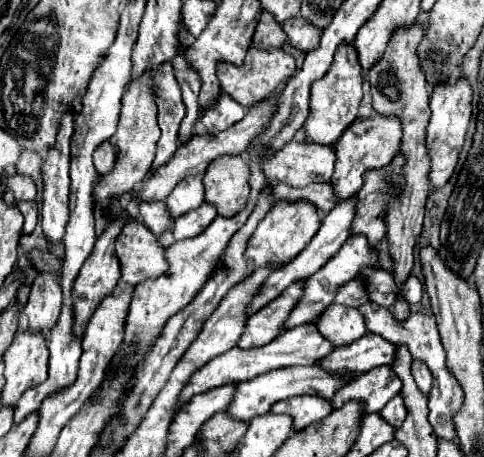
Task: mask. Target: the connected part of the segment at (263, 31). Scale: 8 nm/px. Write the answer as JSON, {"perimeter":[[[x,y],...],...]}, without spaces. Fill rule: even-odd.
{"perimeter":[[[261,12],[259,24],[253,34],[253,42],[259,48],[281,48],[287,42],[287,34],[283,32],[275,16],[271,16],[271,12]]]}

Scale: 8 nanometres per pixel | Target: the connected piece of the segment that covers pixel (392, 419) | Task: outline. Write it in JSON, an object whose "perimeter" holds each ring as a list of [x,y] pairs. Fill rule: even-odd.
{"perimeter":[[[401,394],[393,396],[391,402],[385,404],[385,408],[381,410],[381,416],[395,428],[399,428],[399,424],[403,424],[403,420],[407,418],[407,406],[405,406],[405,400]]]}

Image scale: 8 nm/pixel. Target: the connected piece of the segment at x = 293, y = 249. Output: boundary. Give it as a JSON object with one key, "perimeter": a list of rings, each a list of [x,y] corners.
{"perimeter":[[[277,200],[271,208],[271,212],[267,212],[267,216],[259,222],[259,228],[255,230],[255,236],[251,236],[251,244],[247,244],[247,256],[251,256],[251,260],[255,260],[255,268],[267,264],[267,262],[275,262],[275,264],[285,264],[289,260],[293,260],[315,236],[315,232],[321,226],[321,216],[319,216],[319,208],[307,200]]]}

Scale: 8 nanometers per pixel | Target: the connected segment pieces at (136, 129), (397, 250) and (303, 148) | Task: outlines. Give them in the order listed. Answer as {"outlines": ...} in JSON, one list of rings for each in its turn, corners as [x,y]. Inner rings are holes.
{"outlines":[[[[155,70],[143,72],[137,80],[133,80],[123,94],[123,108],[121,118],[117,124],[115,136],[111,136],[111,144],[119,148],[119,158],[107,176],[101,178],[99,188],[95,188],[95,200],[99,208],[107,208],[113,198],[119,198],[119,194],[127,194],[139,186],[139,182],[147,176],[151,170],[151,162],[155,158],[157,140],[161,136],[161,130],[157,126],[157,104],[155,104]]],[[[411,24],[401,26],[391,34],[391,40],[387,42],[387,48],[377,64],[367,72],[367,80],[371,84],[369,92],[373,98],[373,108],[379,114],[397,114],[403,120],[403,148],[401,152],[407,156],[407,170],[405,170],[405,190],[399,198],[393,198],[387,212],[387,238],[389,238],[389,252],[395,260],[395,282],[401,284],[401,280],[407,280],[413,268],[413,246],[421,232],[425,204],[431,192],[431,156],[427,148],[427,124],[431,118],[429,110],[429,92],[427,92],[427,80],[421,68],[419,58],[419,42],[425,36],[423,24]]],[[[293,138],[287,142],[281,150],[275,154],[269,154],[269,150],[263,150],[261,156],[261,170],[269,182],[285,182],[291,186],[307,186],[313,184],[315,180],[331,180],[333,176],[333,166],[335,166],[335,152],[331,146],[307,142]]]]}

